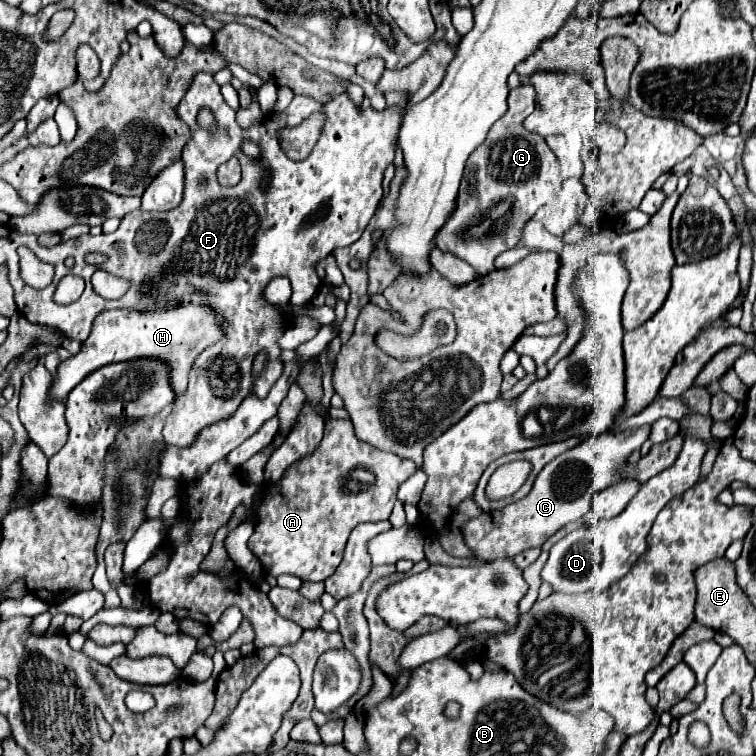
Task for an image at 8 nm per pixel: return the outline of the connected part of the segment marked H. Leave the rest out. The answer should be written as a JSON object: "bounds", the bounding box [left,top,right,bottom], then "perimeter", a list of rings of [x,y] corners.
{"bounds":[48,295,222,401],"perimeter":[[[190,295],[184,297],[184,303],[172,311],[140,313],[128,309],[114,309],[100,313],[92,325],[90,337],[82,343],[80,351],[58,365],[56,379],[50,387],[52,391],[48,391],[50,399],[64,401],[68,393],[98,367],[132,359],[160,359],[170,369],[172,391],[176,393],[176,397],[182,395],[186,391],[188,367],[192,365],[192,359],[196,357],[196,353],[204,351],[204,347],[216,343],[216,339],[220,339],[222,335],[222,327],[216,323],[214,313],[204,307],[206,303],[208,301],[204,295]]]}

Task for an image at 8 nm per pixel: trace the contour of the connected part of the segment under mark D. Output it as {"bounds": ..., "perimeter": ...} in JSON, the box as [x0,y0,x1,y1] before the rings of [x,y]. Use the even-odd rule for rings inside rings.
{"bounds":[542,437,706,593],"perimeter":[[[686,437],[676,463],[666,471],[648,479],[620,515],[616,515],[614,519],[596,521],[592,525],[582,525],[570,531],[560,541],[556,541],[542,569],[542,581],[550,583],[552,589],[560,593],[586,593],[586,591],[602,593],[612,583],[620,581],[630,571],[630,567],[646,553],[648,549],[646,537],[652,529],[656,515],[674,497],[682,497],[690,487],[696,485],[704,453],[706,453],[704,443],[700,443],[698,439]]]}

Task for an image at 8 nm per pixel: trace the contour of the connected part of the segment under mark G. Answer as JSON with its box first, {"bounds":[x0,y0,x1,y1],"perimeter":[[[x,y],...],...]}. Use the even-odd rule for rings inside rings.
{"bounds":[436,85,560,275],"perimeter":[[[520,85],[512,89],[508,95],[508,111],[492,125],[486,141],[468,157],[458,191],[458,209],[436,237],[436,245],[442,251],[460,255],[460,259],[470,263],[480,275],[494,269],[494,259],[498,253],[516,245],[516,235],[520,229],[540,207],[552,201],[558,189],[560,163],[556,155],[548,149],[540,135],[522,127],[522,121],[532,111],[532,87]]]}

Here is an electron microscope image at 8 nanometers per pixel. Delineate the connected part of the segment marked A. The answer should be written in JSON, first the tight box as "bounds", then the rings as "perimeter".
{"bounds":[248,417,416,581],"perimeter":[[[328,417],[324,437],[314,453],[294,461],[280,481],[262,485],[258,523],[248,541],[264,573],[298,575],[302,581],[324,581],[344,559],[352,529],[364,521],[390,517],[398,485],[416,471],[416,463],[384,453],[356,437],[350,419]]]}

